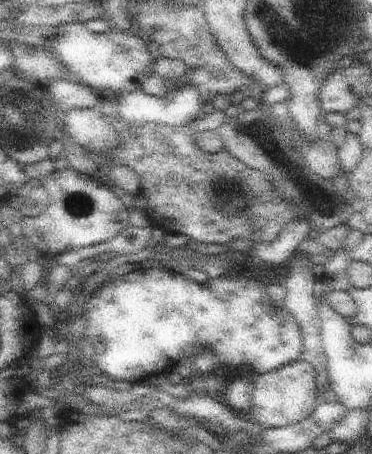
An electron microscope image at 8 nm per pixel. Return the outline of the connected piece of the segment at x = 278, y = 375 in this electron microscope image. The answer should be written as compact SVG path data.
M304 358L255 377L250 417L265 427L287 427L308 418L319 405L316 368Z

